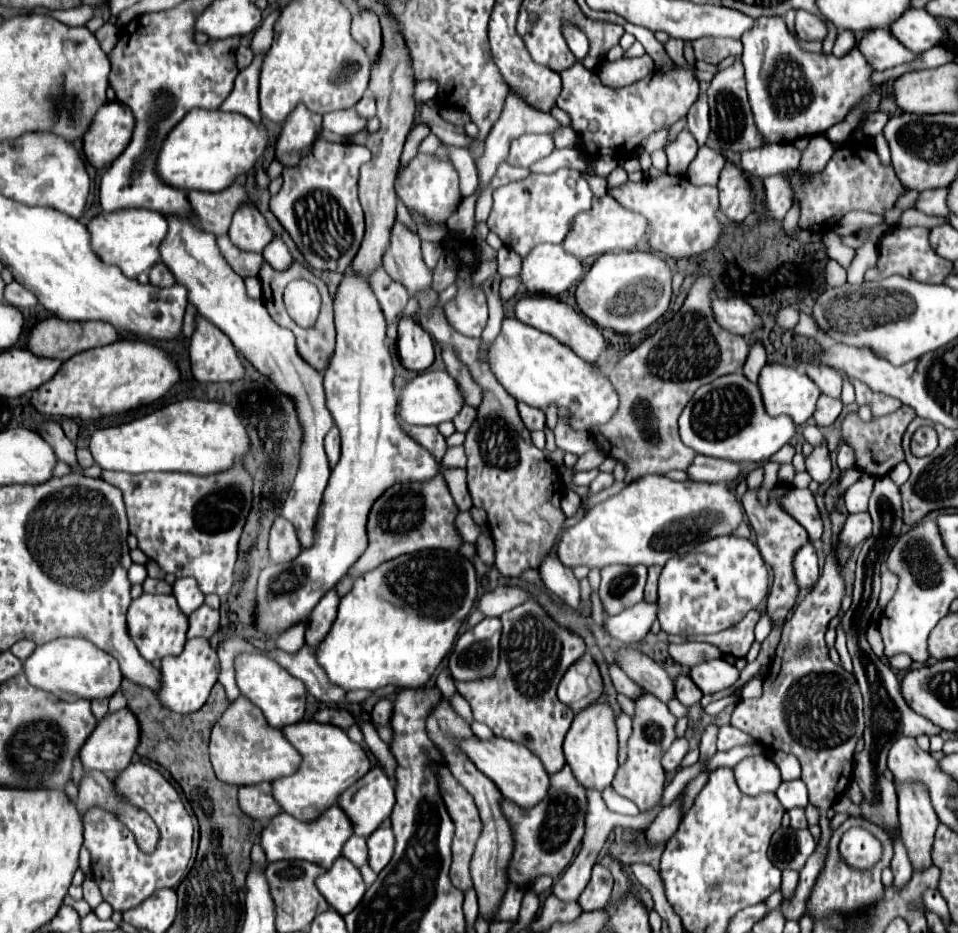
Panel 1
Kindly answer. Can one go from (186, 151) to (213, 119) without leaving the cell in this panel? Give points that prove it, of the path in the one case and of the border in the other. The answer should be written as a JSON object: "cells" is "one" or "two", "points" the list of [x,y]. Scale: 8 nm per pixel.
{"cells":"one","points":[[197,128]]}

